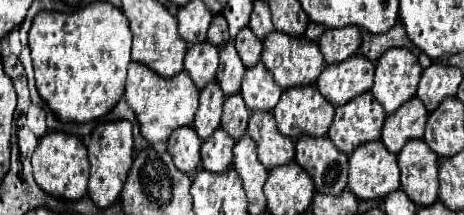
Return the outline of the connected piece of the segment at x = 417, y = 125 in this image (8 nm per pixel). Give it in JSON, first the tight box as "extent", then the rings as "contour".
{"extent":[382,96,428,154],"contour":[[[414,96],[410,102],[402,104],[394,114],[390,114],[382,128],[382,142],[392,152],[398,154],[402,146],[412,138],[422,138],[424,124],[428,120],[426,106]]]}

